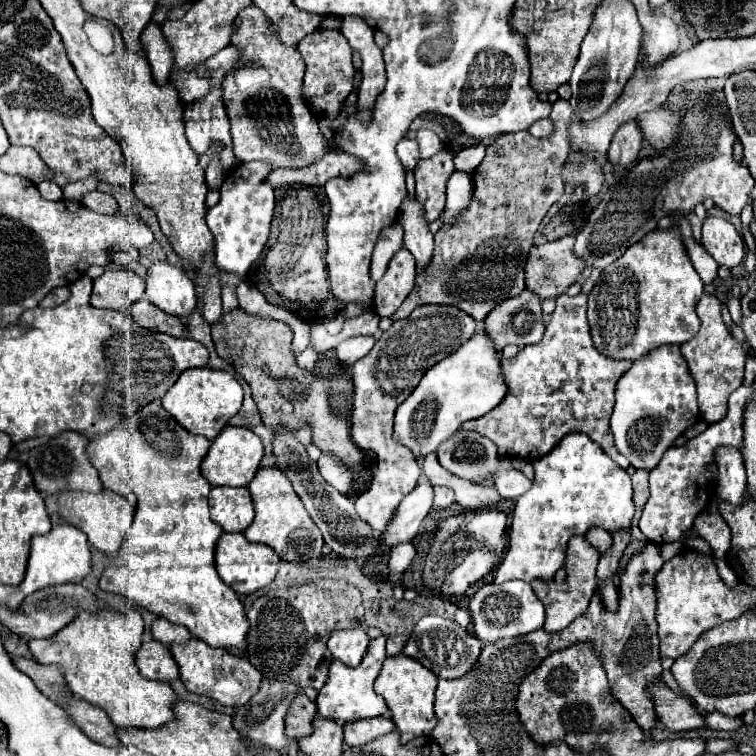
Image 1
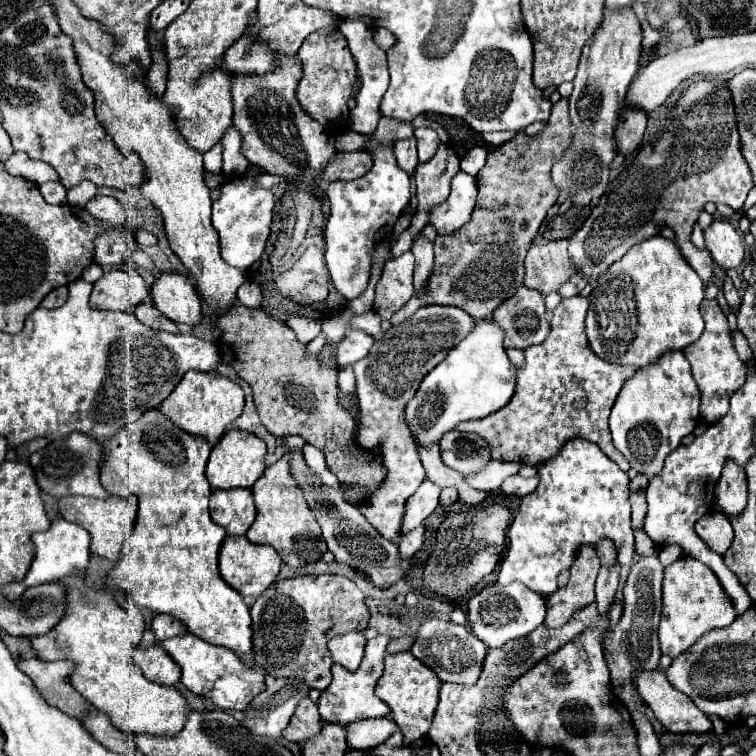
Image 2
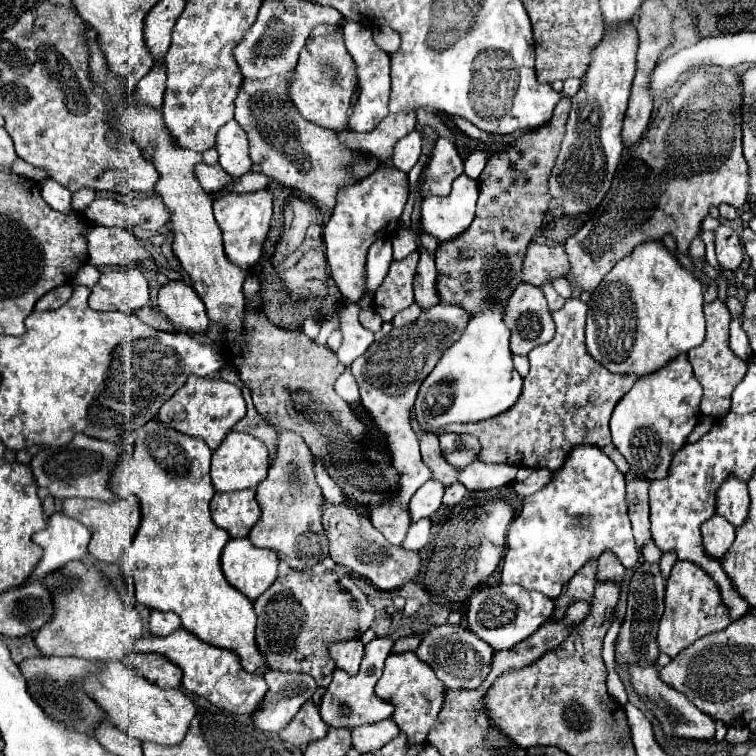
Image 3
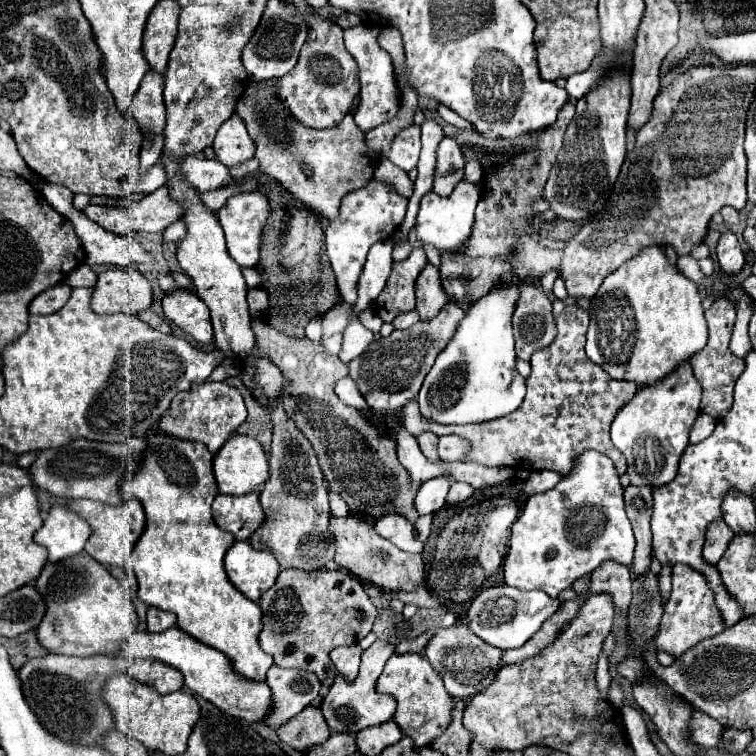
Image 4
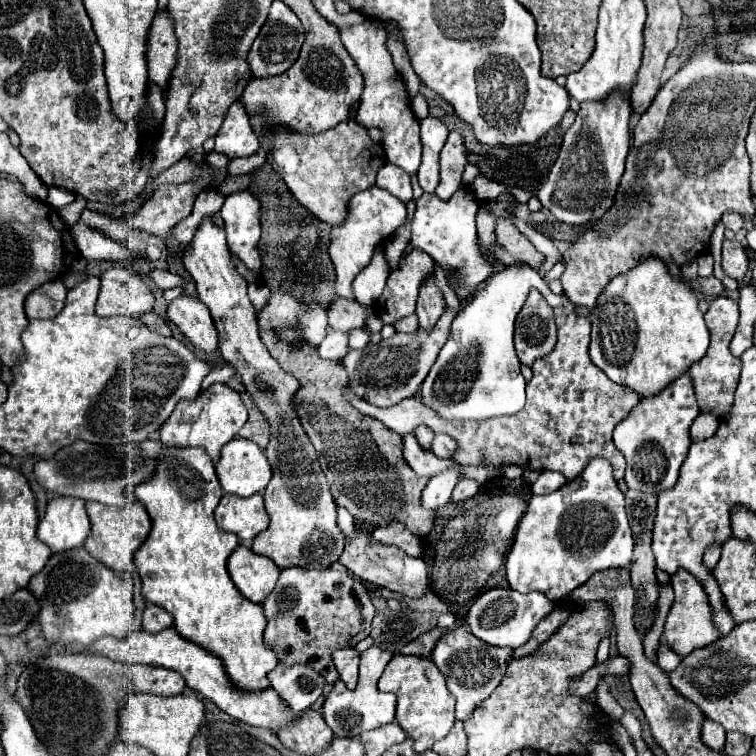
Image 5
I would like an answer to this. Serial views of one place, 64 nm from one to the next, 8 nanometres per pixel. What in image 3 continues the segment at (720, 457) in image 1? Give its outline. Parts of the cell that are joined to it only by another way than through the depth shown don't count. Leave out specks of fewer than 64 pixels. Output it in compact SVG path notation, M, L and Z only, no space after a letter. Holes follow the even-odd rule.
M728 476L722 482L722 488L718 488L716 512L724 516L730 524L738 526L744 524L748 516L748 506L750 506L750 498L748 498L746 482L738 480L738 476Z

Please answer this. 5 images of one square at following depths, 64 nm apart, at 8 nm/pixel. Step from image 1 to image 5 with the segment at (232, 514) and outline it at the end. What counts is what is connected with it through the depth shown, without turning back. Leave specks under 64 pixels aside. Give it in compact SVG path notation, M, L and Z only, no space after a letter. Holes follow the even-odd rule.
M224 494L214 510L214 516L216 524L222 530L234 532L244 544L268 526L268 514L264 510L262 494L254 494L250 498Z

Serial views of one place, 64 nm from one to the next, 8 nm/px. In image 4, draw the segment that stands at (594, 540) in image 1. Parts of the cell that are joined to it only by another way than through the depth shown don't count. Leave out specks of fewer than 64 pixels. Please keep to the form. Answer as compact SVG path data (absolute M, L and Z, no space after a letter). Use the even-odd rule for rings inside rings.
M606 560L606 564L600 564L598 570L590 576L590 592L608 592L614 596L616 610L626 612L630 606L632 590L630 590L630 572L622 564L614 564Z

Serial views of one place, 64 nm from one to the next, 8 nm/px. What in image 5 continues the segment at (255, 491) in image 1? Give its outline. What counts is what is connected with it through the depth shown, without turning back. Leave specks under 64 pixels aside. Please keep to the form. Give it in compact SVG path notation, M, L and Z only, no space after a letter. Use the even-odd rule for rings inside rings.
M210 216L202 218L198 224L194 238L182 254L182 264L196 282L198 298L212 312L218 330L218 350L224 360L240 372L246 392L250 392L252 400L270 422L270 444L266 456L272 466L272 480L264 490L264 506L270 516L270 526L252 540L252 550L270 556L278 568L328 568L342 554L344 536L336 526L336 504L320 470L314 446L292 408L298 380L286 374L260 342L256 312L246 296L246 280L236 272L224 230L216 226Z

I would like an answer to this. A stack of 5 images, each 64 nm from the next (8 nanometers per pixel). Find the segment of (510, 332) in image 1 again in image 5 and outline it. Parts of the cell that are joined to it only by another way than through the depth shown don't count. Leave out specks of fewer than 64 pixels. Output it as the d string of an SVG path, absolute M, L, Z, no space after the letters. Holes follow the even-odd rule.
M536 288L530 290L526 304L518 314L514 340L520 362L528 366L532 366L536 358L546 356L556 344L556 324L552 306Z

